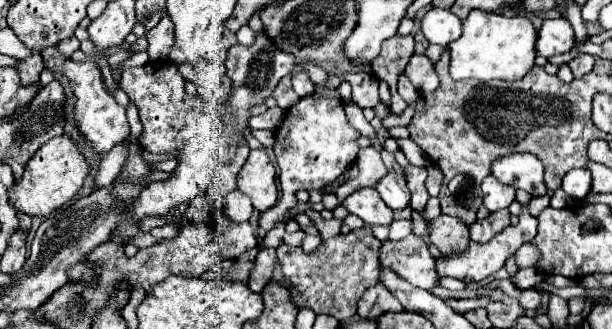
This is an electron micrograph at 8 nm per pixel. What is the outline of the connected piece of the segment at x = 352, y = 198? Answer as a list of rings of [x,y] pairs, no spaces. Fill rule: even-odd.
[[[359,189],[353,195],[349,195],[343,201],[343,207],[361,217],[365,225],[391,225],[393,223],[393,211],[383,203],[379,193],[375,189]]]

